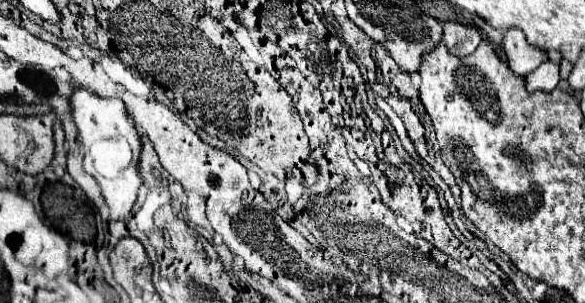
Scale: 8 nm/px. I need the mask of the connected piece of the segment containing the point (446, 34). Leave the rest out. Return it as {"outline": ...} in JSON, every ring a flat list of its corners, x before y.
{"outline":[[445,21,443,23,443,43,447,45,449,53,457,57,465,57,465,55,471,55,481,43,481,31,473,25]]}

